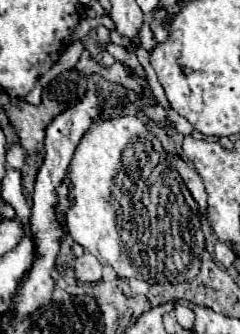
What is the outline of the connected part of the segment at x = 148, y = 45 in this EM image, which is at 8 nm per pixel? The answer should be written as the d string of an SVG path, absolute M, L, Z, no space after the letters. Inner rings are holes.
M146 17L146 21L144 21L144 27L142 27L142 31L140 31L140 43L142 43L142 47L146 49L146 51L152 51L154 49L154 33L150 31L150 21L148 21L148 17Z

